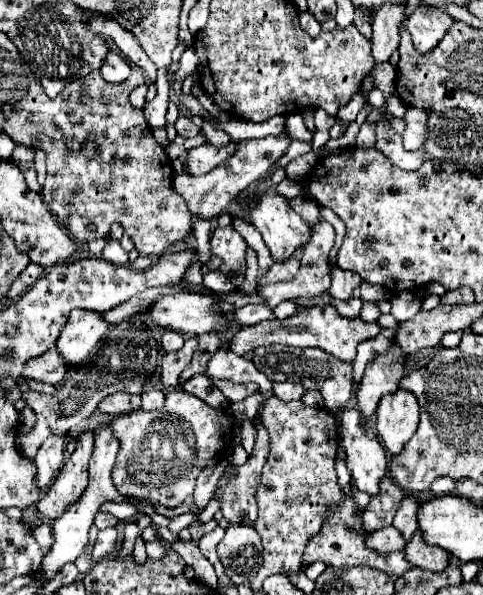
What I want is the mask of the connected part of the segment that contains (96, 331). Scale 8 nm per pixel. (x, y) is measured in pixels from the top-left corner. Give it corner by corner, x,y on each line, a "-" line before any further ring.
72,309
56,347
72,363
78,365
90,355
98,341
108,333
110,323
92,309

